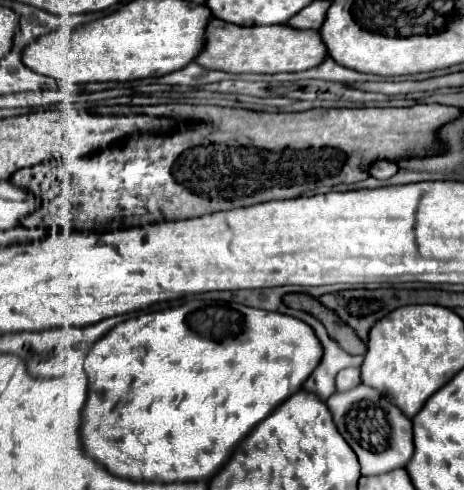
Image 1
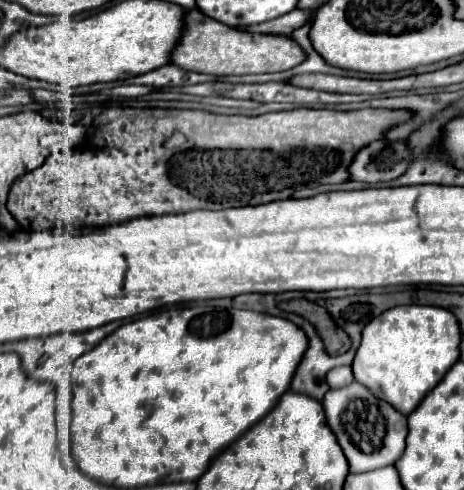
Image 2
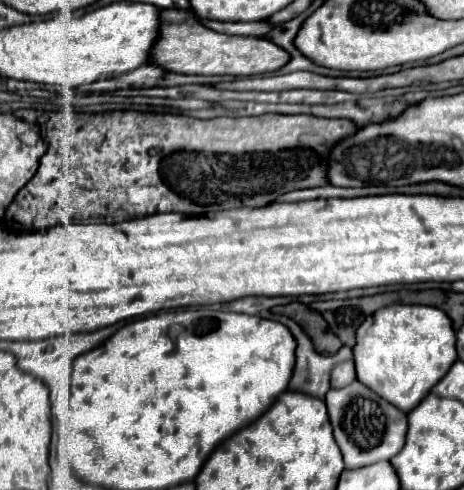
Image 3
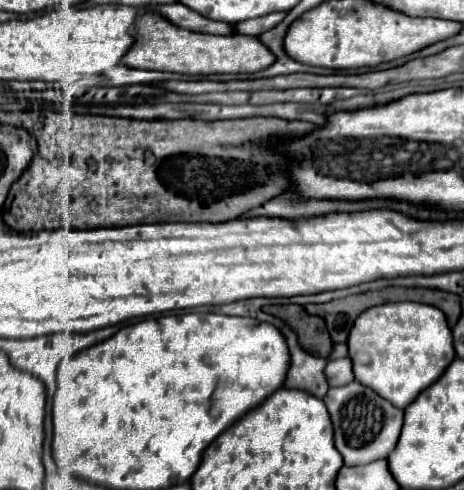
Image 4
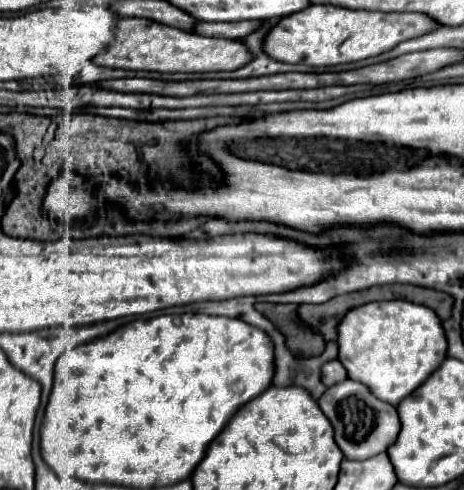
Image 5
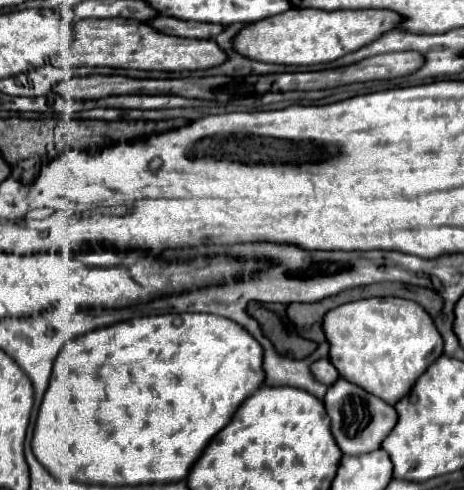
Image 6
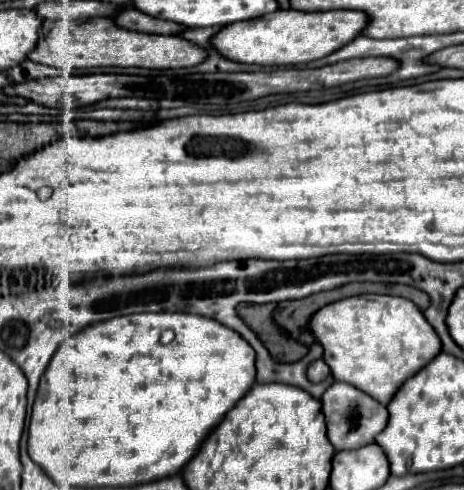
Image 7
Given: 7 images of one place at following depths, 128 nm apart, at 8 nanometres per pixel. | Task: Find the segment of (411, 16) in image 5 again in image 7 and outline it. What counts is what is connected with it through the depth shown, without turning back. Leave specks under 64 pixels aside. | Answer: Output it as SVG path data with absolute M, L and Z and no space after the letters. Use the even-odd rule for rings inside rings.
M276 10L256 20L244 20L224 26L212 36L212 46L232 62L260 64L260 66L294 66L320 60L350 40L354 40L364 26L368 16L356 10L330 10L330 12L298 12L298 10Z

